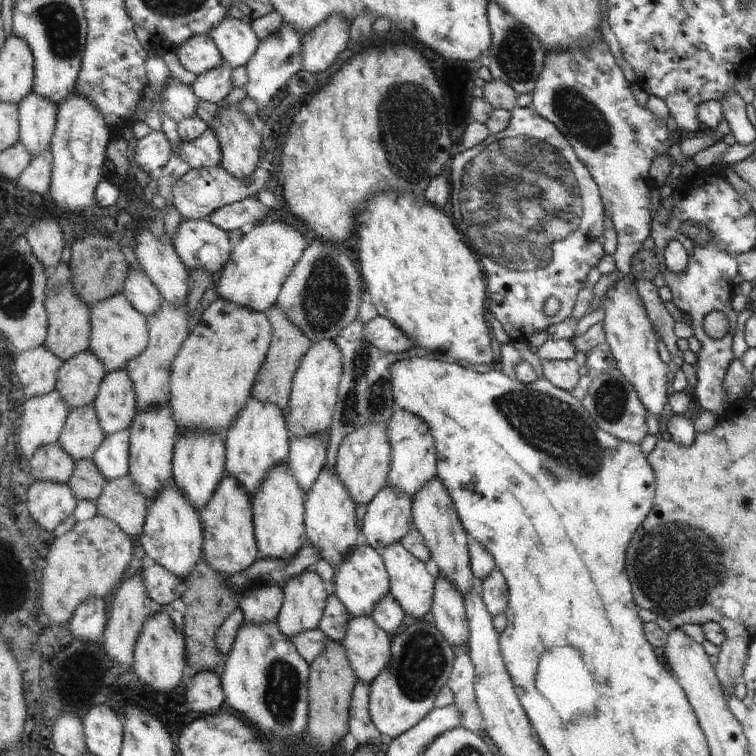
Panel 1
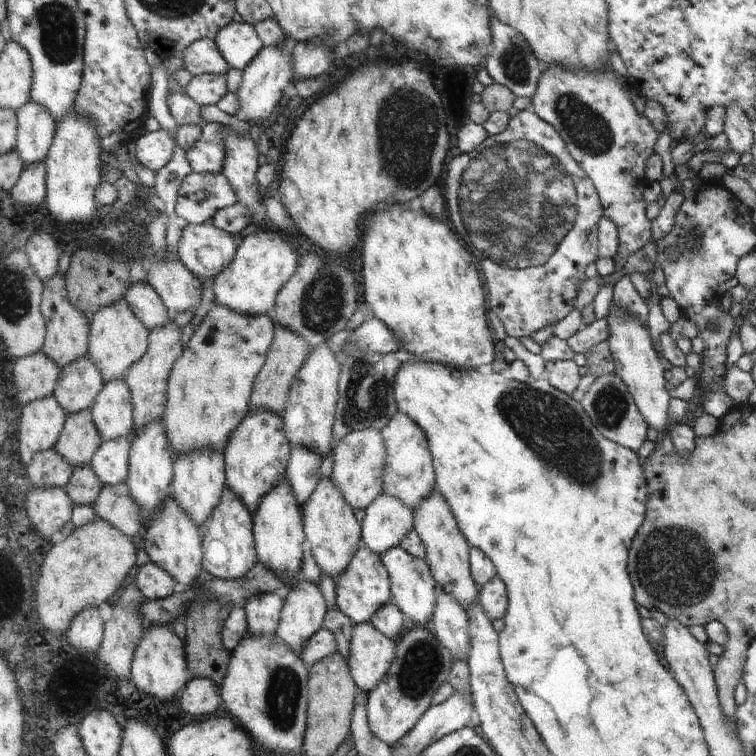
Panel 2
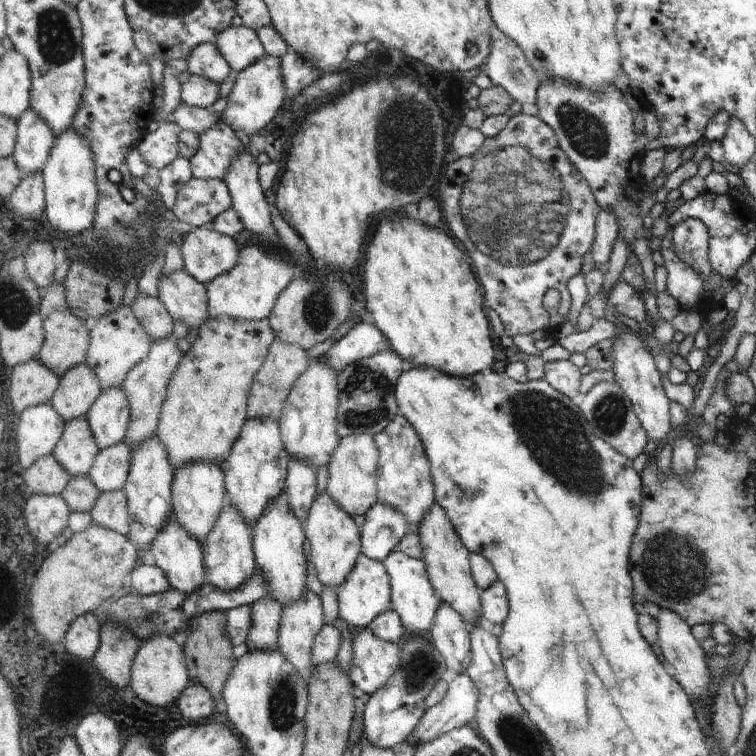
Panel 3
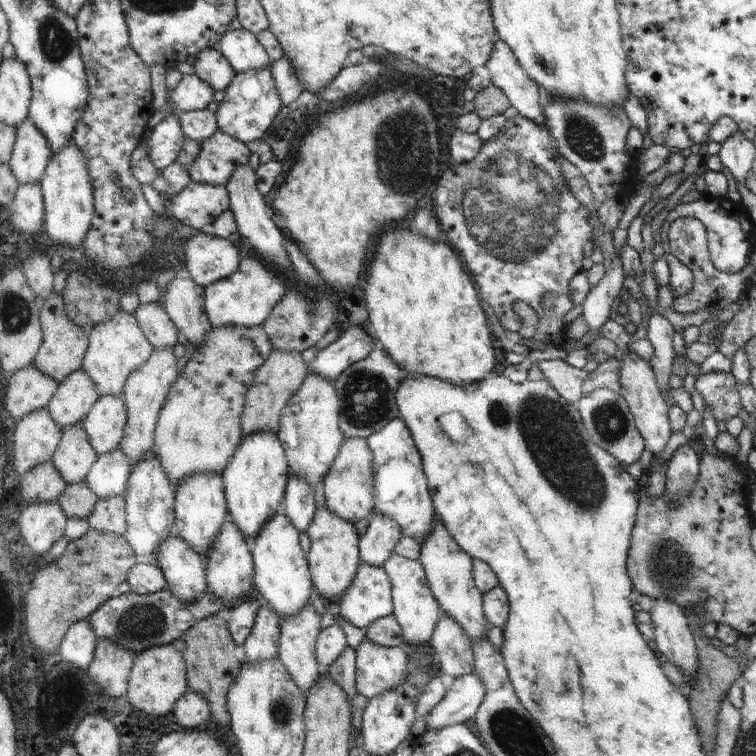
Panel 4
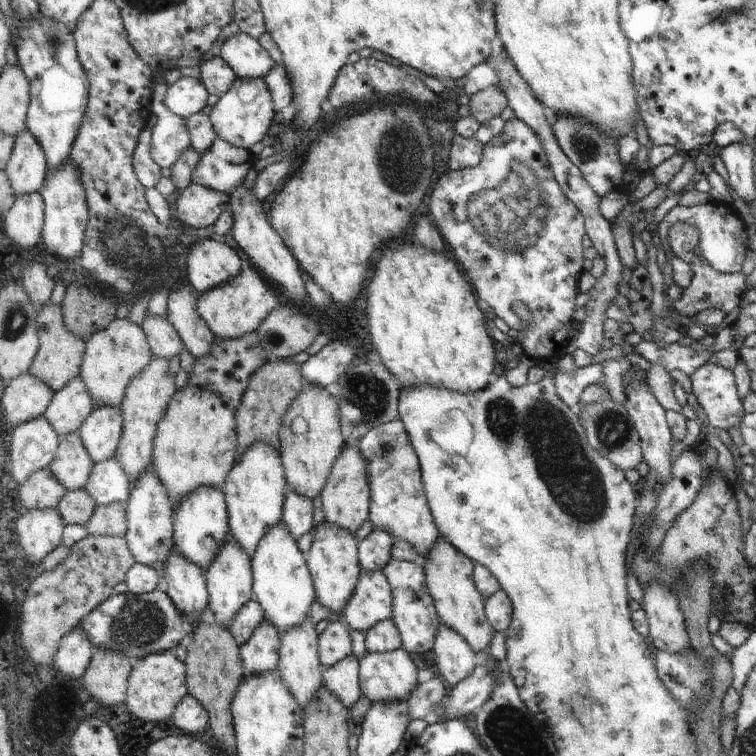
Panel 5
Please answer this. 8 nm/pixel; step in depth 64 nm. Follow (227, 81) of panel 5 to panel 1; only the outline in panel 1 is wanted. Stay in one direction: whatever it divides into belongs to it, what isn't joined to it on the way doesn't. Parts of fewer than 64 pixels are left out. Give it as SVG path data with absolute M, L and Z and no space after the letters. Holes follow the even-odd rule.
M198 35L175 51L181 66L196 76L228 63L210 35Z

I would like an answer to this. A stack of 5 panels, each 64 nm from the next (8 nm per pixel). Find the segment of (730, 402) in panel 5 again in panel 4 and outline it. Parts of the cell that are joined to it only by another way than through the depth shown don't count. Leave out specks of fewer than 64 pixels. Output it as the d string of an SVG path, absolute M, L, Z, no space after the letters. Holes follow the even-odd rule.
M707 372L695 375L694 389L711 410L715 423L726 423L730 418L742 416L742 405L736 383L730 372Z

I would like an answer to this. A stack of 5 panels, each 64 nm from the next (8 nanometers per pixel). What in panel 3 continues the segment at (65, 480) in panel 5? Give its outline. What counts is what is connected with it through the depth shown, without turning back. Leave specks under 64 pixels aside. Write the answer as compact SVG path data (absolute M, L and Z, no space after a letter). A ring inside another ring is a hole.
M81 416L66 422L62 440L55 448L53 456L61 462L61 466L69 470L69 476L75 478L91 472L99 452L90 421L87 416Z

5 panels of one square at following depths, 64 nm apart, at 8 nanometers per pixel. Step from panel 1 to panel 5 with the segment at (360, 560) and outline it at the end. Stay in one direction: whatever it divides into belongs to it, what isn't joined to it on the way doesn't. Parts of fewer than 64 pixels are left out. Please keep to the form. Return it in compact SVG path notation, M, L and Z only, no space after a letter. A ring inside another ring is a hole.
M363 571L358 588L343 616L351 629L364 634L377 624L392 620L394 594L386 574L382 571Z

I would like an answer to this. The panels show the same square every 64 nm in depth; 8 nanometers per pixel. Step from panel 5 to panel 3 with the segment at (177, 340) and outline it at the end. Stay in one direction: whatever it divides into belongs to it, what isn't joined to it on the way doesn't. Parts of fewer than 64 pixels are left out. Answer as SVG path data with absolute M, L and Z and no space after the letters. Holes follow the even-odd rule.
M137 292L136 298L130 307L143 328L150 334L153 342L173 336L175 320L158 295L145 296Z

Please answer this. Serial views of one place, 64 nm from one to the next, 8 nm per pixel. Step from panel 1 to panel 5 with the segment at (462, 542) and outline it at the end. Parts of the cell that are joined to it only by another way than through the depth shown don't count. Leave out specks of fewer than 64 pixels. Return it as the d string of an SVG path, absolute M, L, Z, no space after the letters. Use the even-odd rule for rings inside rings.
M440 536L438 544L425 556L426 578L431 597L437 606L442 625L454 629L477 655L489 655L496 629L486 614L486 598L474 582L475 563Z

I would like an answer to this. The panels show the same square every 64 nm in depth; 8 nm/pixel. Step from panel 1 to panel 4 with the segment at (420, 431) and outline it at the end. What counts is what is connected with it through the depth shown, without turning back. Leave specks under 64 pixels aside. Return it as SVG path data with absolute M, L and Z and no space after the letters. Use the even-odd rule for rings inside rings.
M401 418L389 422L385 428L376 431L366 439L367 445L374 453L374 480L375 480L375 503L374 512L395 520L400 527L403 536L413 538L423 545L433 533L436 518L433 494L430 492L429 480L425 472L422 454L414 442L413 433L409 426Z

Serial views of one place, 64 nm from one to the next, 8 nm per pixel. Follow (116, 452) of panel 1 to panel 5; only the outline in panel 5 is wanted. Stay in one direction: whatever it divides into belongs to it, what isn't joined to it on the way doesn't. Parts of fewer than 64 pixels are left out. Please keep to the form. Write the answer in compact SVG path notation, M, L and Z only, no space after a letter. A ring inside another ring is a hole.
M115 456L95 464L90 483L85 490L93 498L96 507L118 503L127 508L132 488L126 470L122 468L121 461L117 461Z

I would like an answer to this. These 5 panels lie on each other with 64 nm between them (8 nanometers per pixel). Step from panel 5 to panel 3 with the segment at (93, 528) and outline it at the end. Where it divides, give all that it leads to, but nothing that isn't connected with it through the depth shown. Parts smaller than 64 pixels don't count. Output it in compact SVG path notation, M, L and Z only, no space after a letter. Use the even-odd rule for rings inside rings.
M125 490L101 493L90 516L95 525L113 529L115 533L124 536L129 536L131 533L132 518Z

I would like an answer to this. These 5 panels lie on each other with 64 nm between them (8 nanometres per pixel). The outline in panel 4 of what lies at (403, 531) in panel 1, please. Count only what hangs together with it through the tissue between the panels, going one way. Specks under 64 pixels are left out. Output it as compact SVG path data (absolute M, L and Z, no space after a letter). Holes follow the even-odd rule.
M374 512L368 531L360 538L362 563L383 567L394 555L395 546L402 537L395 520Z

